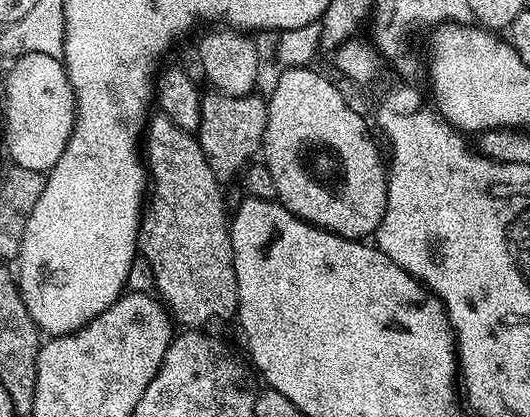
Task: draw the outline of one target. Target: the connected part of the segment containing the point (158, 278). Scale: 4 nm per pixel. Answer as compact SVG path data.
M164 114L150 117L145 128L145 172L149 177L149 199L139 222L138 255L153 266L154 291L176 321L199 328L214 320L227 320L239 307L237 278L233 270L233 246L229 210L223 206L221 181L209 166L198 139Z

